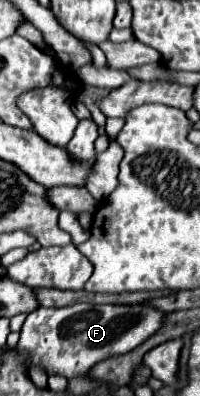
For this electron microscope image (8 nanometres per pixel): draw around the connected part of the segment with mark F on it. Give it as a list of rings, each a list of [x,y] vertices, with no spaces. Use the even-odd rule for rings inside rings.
[[[76,303],[68,307],[38,307],[28,313],[18,341],[18,351],[30,353],[28,365],[42,365],[48,373],[60,373],[64,377],[76,377],[88,373],[98,361],[110,355],[122,355],[130,349],[138,347],[144,339],[148,339],[164,321],[164,313],[146,307],[146,305],[88,305]]]

